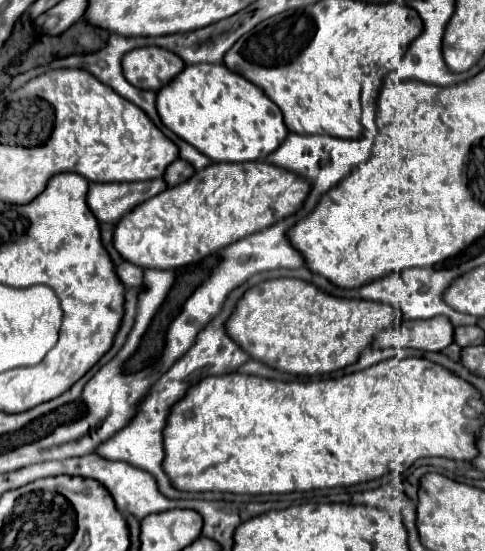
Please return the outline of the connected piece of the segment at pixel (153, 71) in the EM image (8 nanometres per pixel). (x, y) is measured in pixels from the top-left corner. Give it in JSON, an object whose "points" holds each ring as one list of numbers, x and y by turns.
{"points":[[146,46,130,50,122,58,126,80,142,90,160,90,174,76,178,76,186,64,178,54,162,50,158,46]]}

